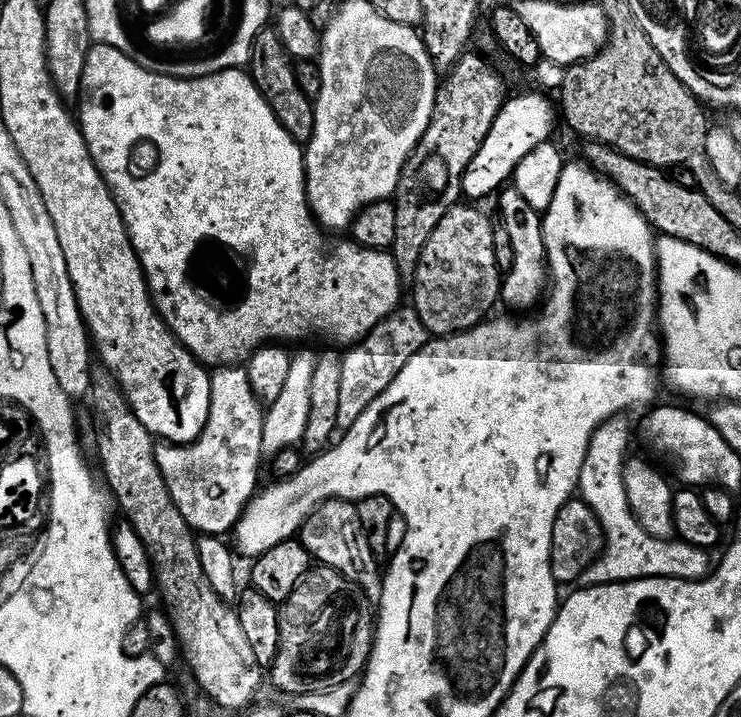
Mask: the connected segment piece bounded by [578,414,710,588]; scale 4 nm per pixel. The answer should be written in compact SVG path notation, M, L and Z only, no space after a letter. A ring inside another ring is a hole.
M627 415L612 416L603 420L594 430L590 442L586 446L586 454L582 458L582 466L578 474L578 496L579 499L594 510L598 522L604 531L604 550L592 561L586 570L582 570L578 584L582 588L590 588L593 584L623 584L625 580L643 580L645 576L676 576L680 580L702 580L710 571L708 564L709 553L703 548L687 544L679 538L663 540L657 536L646 534L634 518L630 510L630 502L626 502L626 486L624 485L624 461L628 452L628 419Z

